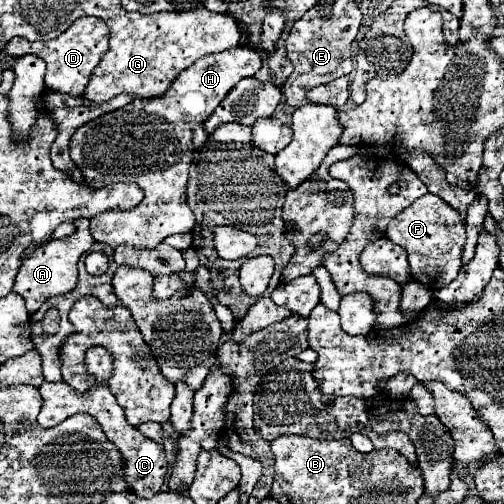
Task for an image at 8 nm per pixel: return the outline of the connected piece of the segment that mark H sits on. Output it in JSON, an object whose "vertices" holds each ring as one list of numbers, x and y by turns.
{"vertices":[[246,46,228,48,218,54,208,54,206,58,196,60,176,82,172,84,172,90,164,98,150,98,150,100,132,100,124,108,104,114,96,118,96,122,88,122,88,126,80,126,70,142,70,156,76,162,76,166,84,174,84,182,88,182,90,188,102,188,106,182,134,182,144,190,144,200,140,206,124,211,106,211,92,218,92,236,96,242,110,244,112,248,120,244,128,244,134,248,156,248,160,242,178,232,192,232,196,218,192,210,188,210,188,204,184,202,184,188,188,180,188,162,192,162,194,144,192,144,192,126,196,122,204,122,214,108,224,100,224,96,246,76,254,76,262,68,262,56,256,50,250,50]]}

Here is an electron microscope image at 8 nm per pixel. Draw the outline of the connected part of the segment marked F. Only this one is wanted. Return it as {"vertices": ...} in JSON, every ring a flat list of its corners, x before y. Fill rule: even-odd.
{"vertices":[[424,194,422,198,418,198,412,206,390,220,386,228,386,238,394,244,400,244,408,252,412,278,416,282,422,282,430,290,440,290,458,276,460,254,466,242,464,218,442,198,432,194]]}

